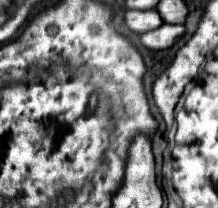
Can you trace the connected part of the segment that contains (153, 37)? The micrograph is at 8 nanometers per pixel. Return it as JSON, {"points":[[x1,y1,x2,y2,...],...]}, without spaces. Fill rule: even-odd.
{"points":[[163,24,151,32,141,34,141,44,151,50,165,50,171,48,177,42,177,38,181,38,183,34,185,34,185,26]]}

